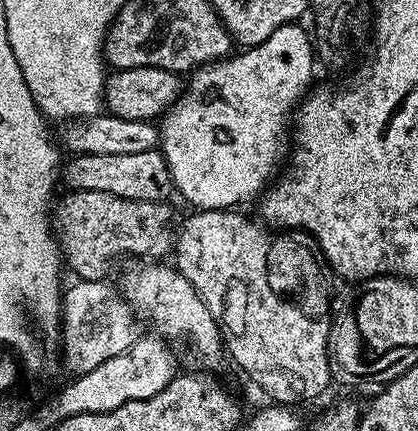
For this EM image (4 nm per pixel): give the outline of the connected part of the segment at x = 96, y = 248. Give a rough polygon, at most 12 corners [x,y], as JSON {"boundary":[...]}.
{"boundary":[[68,190],[53,234],[80,280],[172,254],[166,202]]}

